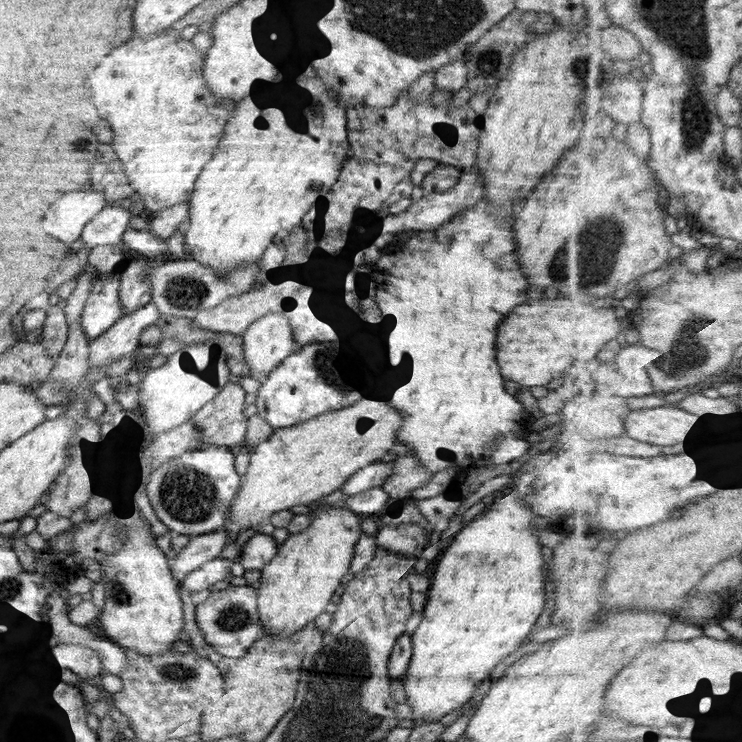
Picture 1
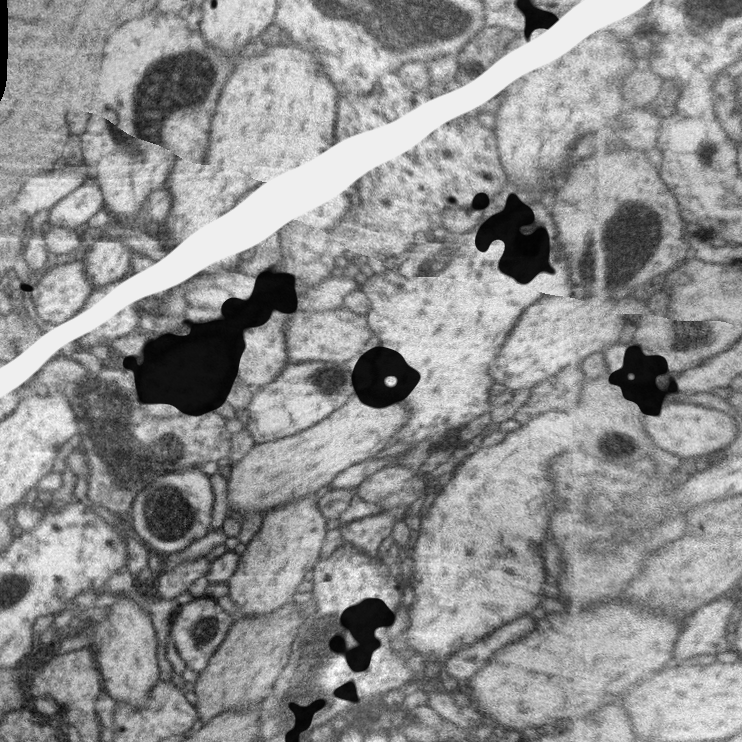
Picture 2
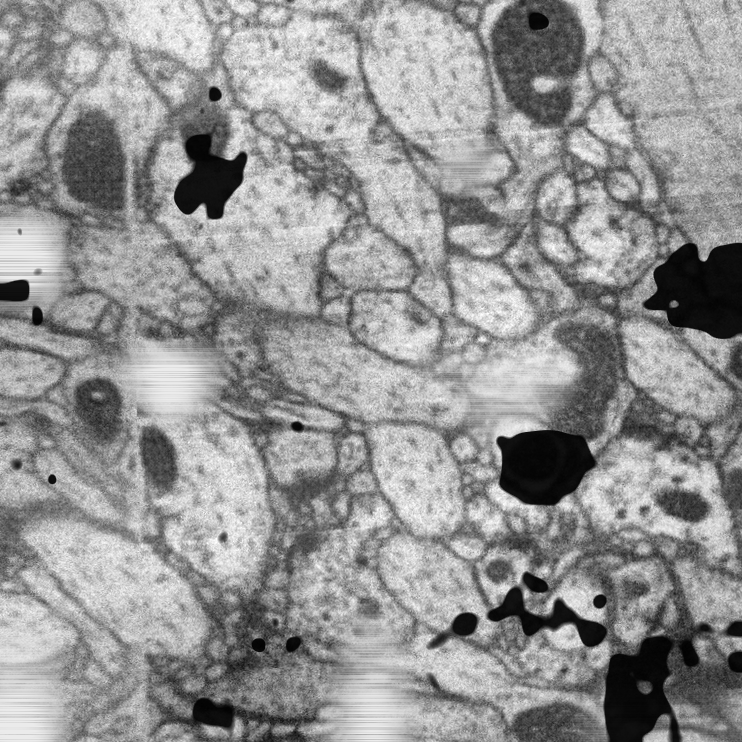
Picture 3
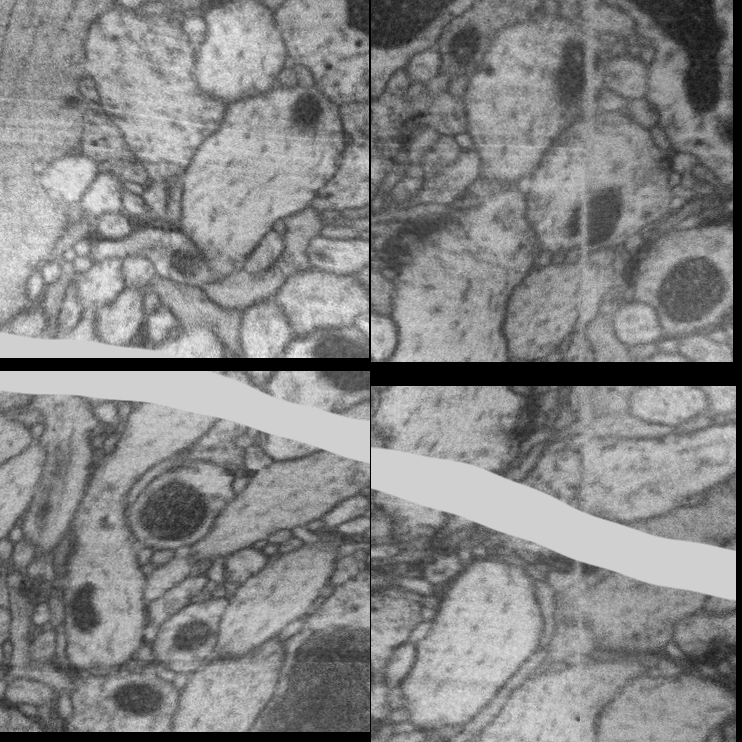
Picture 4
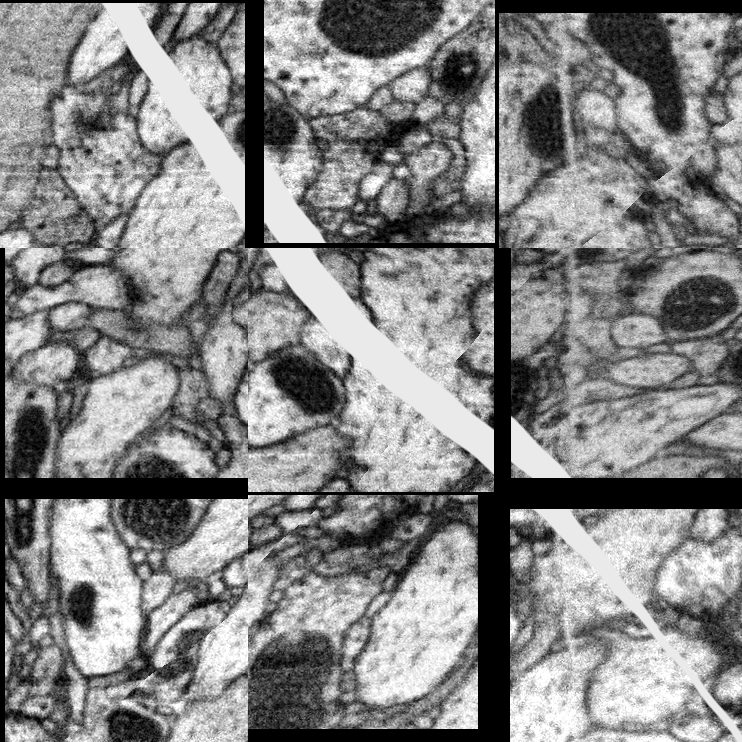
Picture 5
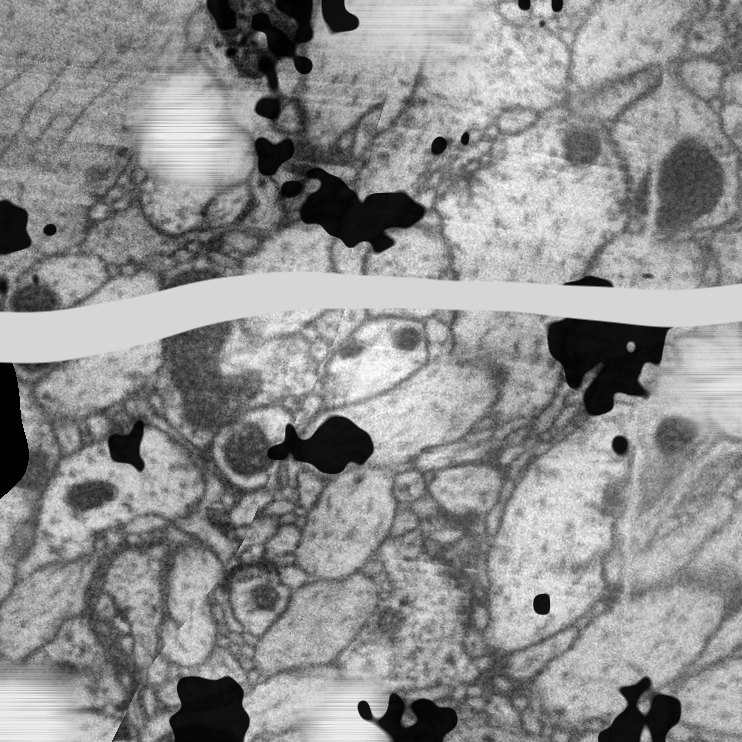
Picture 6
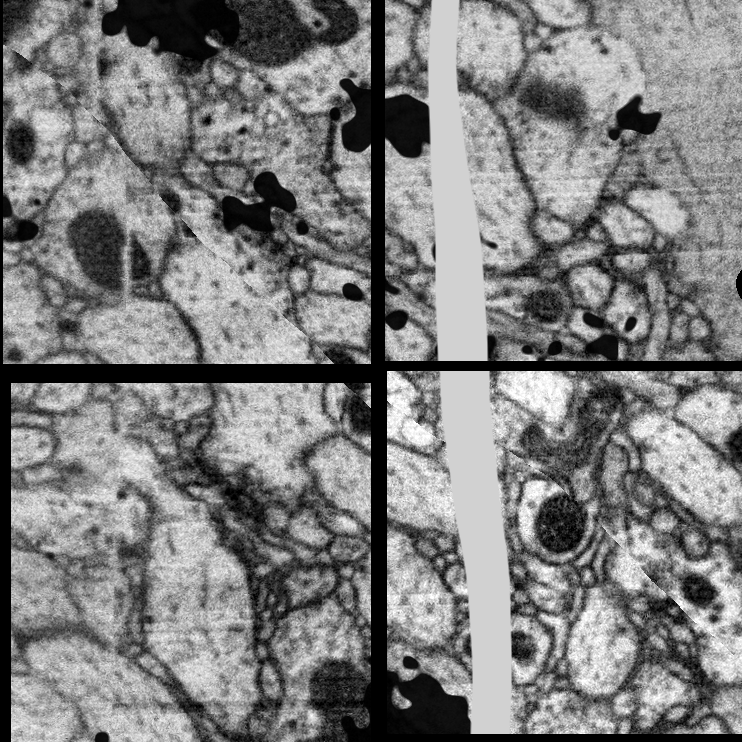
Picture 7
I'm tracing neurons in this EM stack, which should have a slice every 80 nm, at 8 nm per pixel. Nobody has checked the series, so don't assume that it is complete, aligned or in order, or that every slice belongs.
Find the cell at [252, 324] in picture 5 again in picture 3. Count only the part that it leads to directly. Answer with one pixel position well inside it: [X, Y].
[366, 258]

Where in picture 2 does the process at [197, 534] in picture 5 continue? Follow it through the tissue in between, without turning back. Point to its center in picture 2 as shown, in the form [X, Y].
[354, 433]

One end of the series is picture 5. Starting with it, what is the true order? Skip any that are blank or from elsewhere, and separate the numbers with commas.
5, 4, 1, 7, 2, 6, 3

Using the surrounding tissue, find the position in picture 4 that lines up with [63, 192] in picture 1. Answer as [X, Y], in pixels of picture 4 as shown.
[60, 150]

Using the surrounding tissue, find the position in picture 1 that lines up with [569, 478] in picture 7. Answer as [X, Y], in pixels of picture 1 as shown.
[153, 476]

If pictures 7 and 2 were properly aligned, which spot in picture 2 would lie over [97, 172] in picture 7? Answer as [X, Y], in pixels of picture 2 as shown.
[629, 177]

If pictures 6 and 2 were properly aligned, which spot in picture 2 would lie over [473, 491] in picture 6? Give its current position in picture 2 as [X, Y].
[399, 490]

